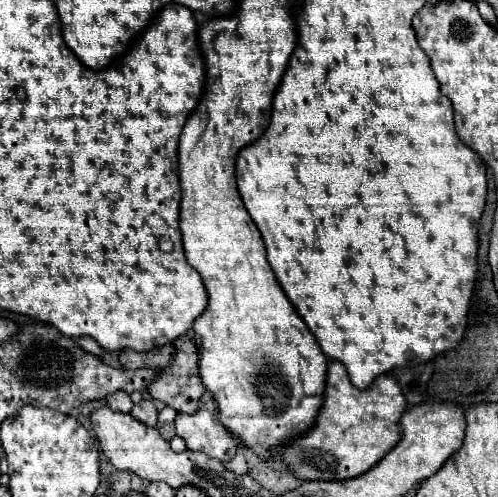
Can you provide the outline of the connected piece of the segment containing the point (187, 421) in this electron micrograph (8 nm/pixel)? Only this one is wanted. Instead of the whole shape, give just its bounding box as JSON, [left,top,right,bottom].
[175,393,237,461]

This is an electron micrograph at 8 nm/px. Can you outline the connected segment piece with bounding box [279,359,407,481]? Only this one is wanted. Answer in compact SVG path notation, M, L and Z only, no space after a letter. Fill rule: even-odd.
M329 361L325 401L317 417L317 425L305 435L293 439L279 449L281 459L299 479L341 481L353 479L379 463L401 439L401 415L407 399L399 383L391 375L381 375L365 391L353 387L347 369L339 361Z

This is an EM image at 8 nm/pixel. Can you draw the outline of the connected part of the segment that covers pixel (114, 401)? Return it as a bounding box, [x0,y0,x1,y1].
[107,393,133,413]

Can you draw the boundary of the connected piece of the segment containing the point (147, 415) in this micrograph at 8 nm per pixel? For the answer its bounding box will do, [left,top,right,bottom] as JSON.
[131,399,157,427]

